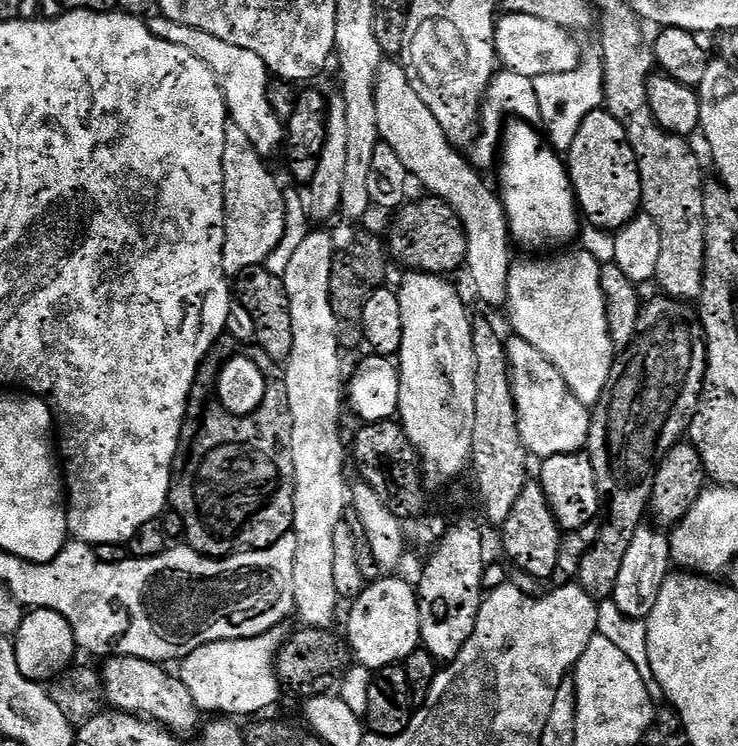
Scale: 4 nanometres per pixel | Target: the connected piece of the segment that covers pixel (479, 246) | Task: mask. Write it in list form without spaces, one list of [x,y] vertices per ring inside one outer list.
[[[381,64],[376,79],[376,109],[381,141],[388,144],[394,154],[398,154],[402,166],[406,166],[409,177],[415,183],[417,180],[424,190],[439,200],[445,200],[464,223],[464,233],[468,239],[466,273],[472,279],[477,294],[488,304],[507,305],[508,275],[514,255],[503,199],[488,189],[487,182],[480,177],[483,175],[465,157],[464,161],[460,157],[463,155],[449,143],[442,126],[438,126],[438,118],[430,114],[426,102],[422,102],[414,86],[410,86],[410,78],[406,78],[403,64]]]

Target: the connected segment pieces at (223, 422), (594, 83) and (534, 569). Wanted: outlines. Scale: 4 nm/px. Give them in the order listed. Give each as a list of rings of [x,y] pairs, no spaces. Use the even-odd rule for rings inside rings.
[[[227,334],[218,337],[192,378],[192,389],[186,398],[188,412],[179,433],[180,447],[172,463],[172,488],[168,492],[171,511],[182,514],[187,547],[201,556],[213,558],[269,548],[292,532],[294,522],[294,426],[290,414],[290,394],[286,394],[284,369],[266,353],[257,351],[254,359],[267,380],[265,397],[249,416],[235,416],[228,413],[217,399],[217,380],[224,364],[237,352],[238,341],[234,337]]]
[[[585,55],[574,70],[566,74],[546,74],[533,79],[534,94],[538,98],[539,123],[546,133],[546,140],[557,153],[566,154],[574,146],[578,126],[586,122],[586,114],[604,108],[604,61],[599,55]]]
[[[540,483],[525,484],[522,494],[518,494],[518,502],[514,502],[514,510],[510,510],[510,518],[506,518],[502,525],[502,532],[504,552],[509,556],[507,559],[541,582],[551,581],[554,566],[558,566],[558,546],[562,529],[546,502],[546,494]]]

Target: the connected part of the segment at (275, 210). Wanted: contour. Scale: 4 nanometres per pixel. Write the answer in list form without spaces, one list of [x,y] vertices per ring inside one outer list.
[[[237,124],[226,125],[226,142],[222,150],[224,171],[224,249],[222,266],[224,275],[235,278],[247,268],[268,262],[272,251],[284,240],[288,228],[288,208],[284,205],[284,192],[267,168],[265,157],[254,150]]]

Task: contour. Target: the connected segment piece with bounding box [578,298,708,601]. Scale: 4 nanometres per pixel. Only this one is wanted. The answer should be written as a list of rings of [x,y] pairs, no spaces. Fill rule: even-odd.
[[[659,298],[643,305],[638,318],[638,330],[628,348],[612,361],[608,388],[602,406],[591,409],[592,425],[588,431],[586,454],[594,466],[594,478],[600,491],[602,523],[598,542],[582,558],[578,583],[597,601],[607,600],[614,594],[618,573],[626,549],[637,528],[645,523],[652,502],[652,487],[658,466],[670,449],[685,439],[690,422],[700,405],[704,389],[704,375],[708,369],[708,344],[704,341],[704,327],[700,325],[697,309],[691,303],[671,298]]]

